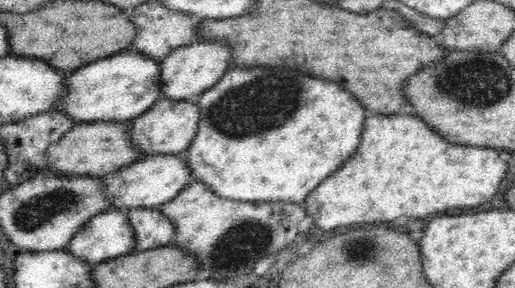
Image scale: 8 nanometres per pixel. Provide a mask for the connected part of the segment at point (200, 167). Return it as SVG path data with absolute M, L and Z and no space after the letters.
M235 66L197 99L200 126L186 151L188 167L193 178L210 185L216 195L237 201L290 200L304 207L308 194L356 154L366 122L364 106L346 88L292 68Z

